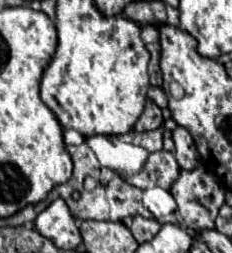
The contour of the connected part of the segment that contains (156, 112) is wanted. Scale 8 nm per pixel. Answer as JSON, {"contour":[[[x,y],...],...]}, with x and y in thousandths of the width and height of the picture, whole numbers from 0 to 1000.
{"contour":[[[634,399],[616,455],[608,455],[608,462],[599,462],[599,478],[582,486],[582,518],[591,518],[591,526],[616,526],[616,518],[659,518],[659,510],[685,510],[694,494],[703,494],[703,455],[694,455],[694,431],[685,431],[659,399]]]}

